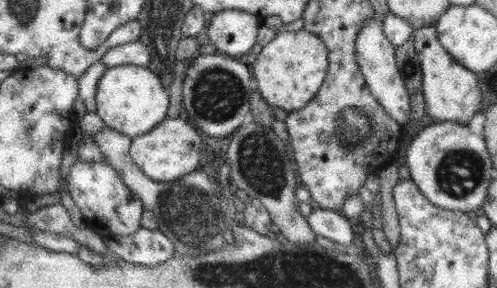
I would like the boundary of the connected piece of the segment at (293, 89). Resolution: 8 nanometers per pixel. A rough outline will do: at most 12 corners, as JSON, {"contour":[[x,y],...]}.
{"contour":[[278,31],[250,63],[272,107],[302,109],[328,75],[315,33]]}

